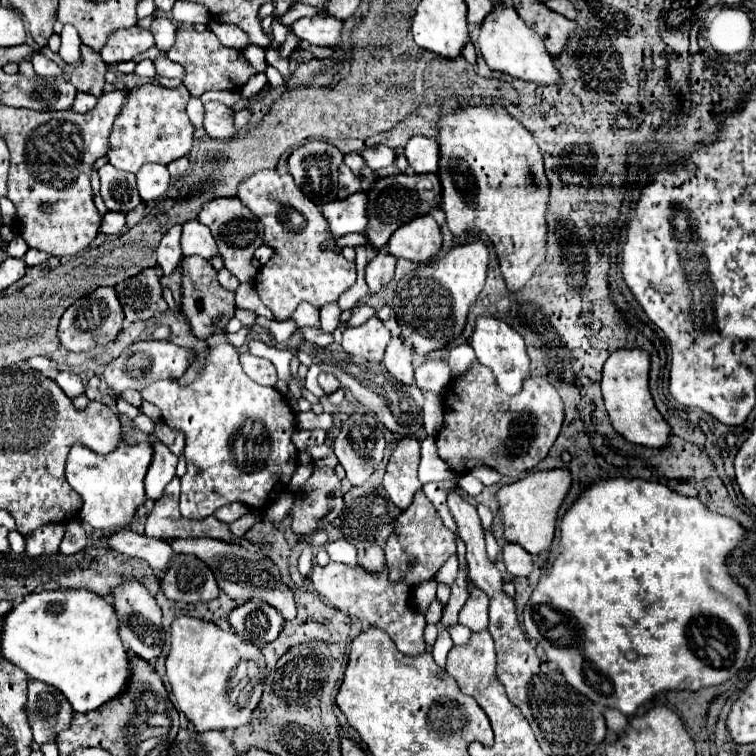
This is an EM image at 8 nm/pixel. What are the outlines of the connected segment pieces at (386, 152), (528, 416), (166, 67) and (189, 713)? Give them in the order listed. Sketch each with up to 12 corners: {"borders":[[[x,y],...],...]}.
{"borders":[[[365,147],[359,151],[365,165],[375,169],[395,161],[395,149]],[[477,359],[443,391],[439,457],[525,477],[563,403],[543,377],[505,395]],[[167,55],[153,59],[155,71],[161,77],[183,79],[185,71]],[[215,623],[171,625],[167,679],[197,733],[237,729],[265,659]]]}

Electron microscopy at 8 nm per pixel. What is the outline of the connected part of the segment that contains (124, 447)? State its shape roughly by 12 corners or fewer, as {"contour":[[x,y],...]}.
{"contour":[[123,435],[109,455],[73,443],[67,483],[81,521],[115,531],[145,503],[153,458]]}

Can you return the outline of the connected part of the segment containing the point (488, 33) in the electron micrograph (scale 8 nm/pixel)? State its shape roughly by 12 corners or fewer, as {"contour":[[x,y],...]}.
{"contour":[[507,3],[483,19],[479,49],[495,71],[551,85],[541,37]]}

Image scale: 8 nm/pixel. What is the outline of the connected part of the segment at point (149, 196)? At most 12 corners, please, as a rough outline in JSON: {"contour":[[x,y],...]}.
{"contour":[[147,163],[137,171],[143,201],[155,201],[169,187],[165,165]]}

